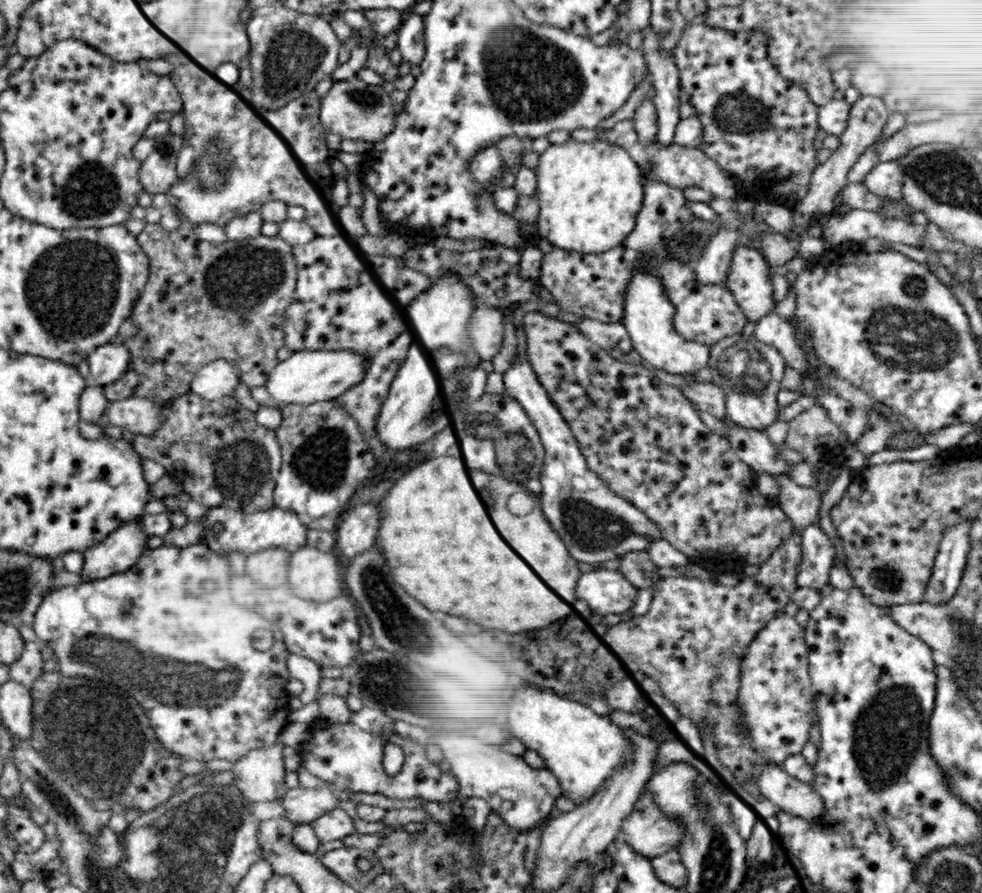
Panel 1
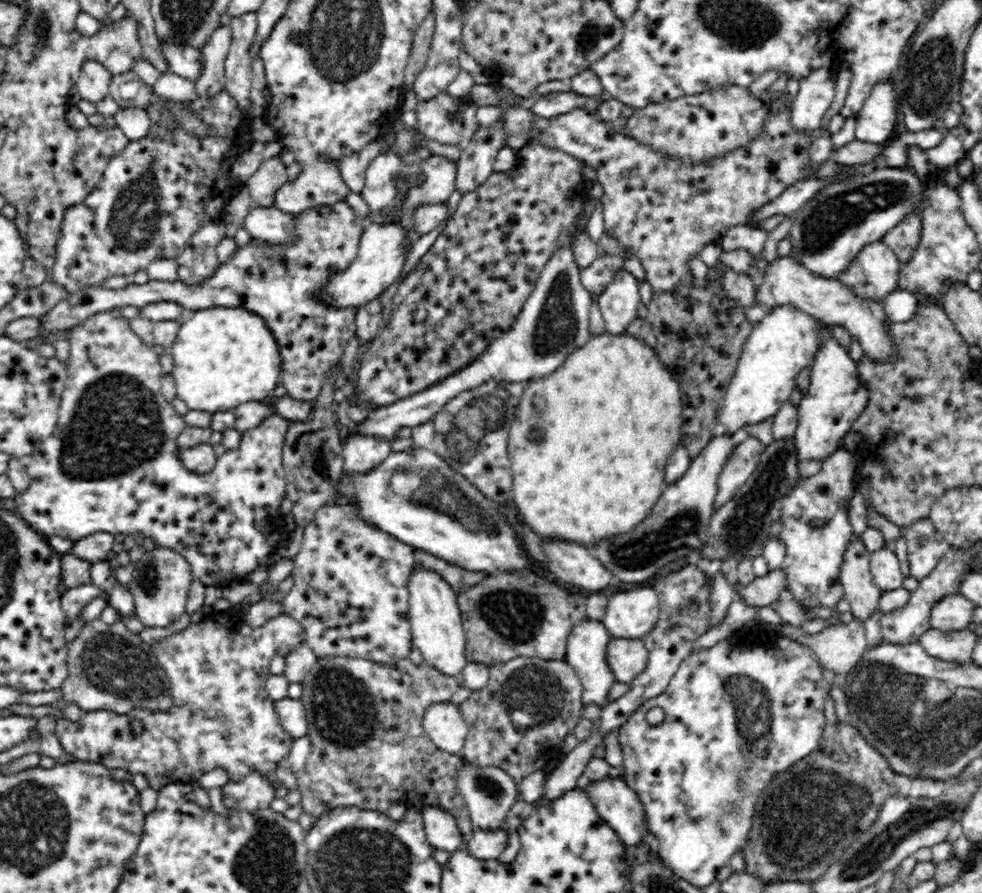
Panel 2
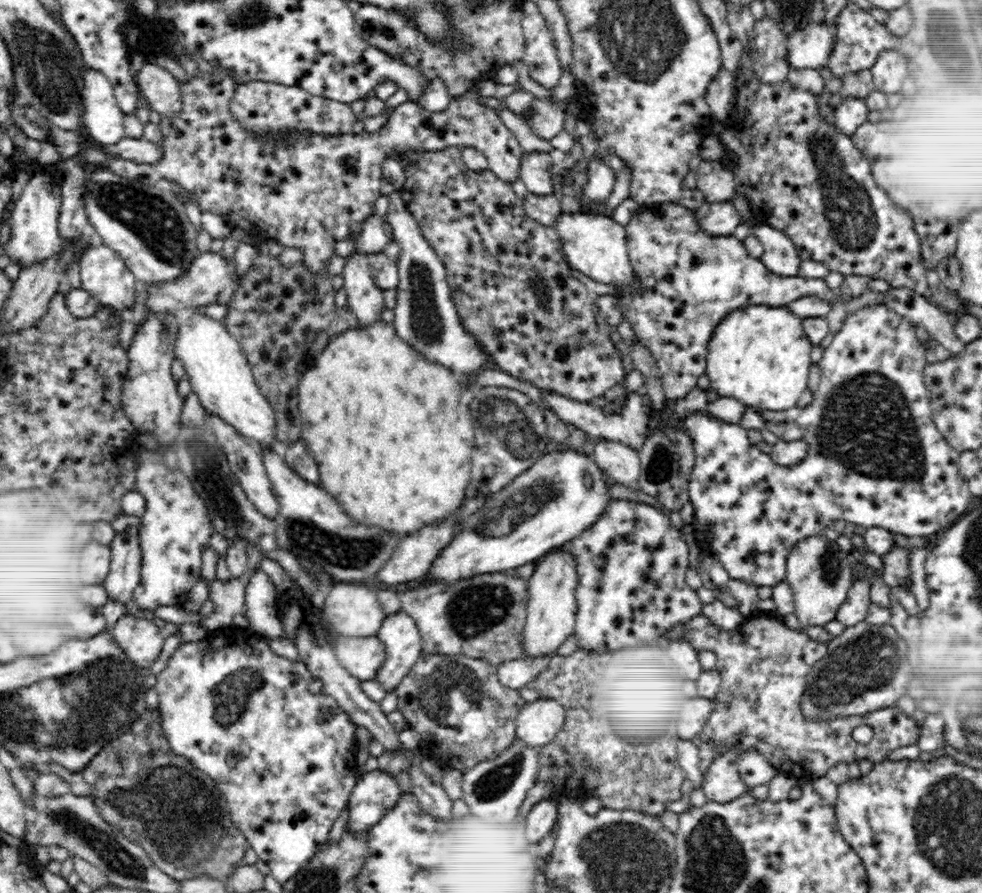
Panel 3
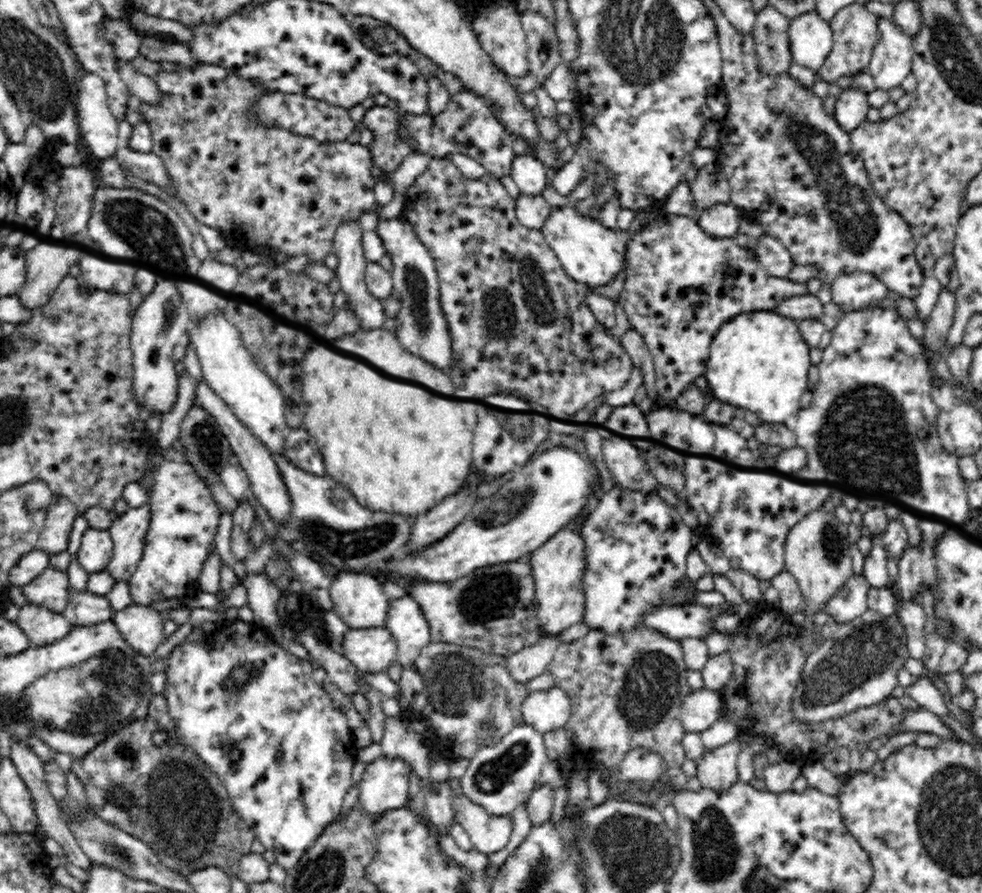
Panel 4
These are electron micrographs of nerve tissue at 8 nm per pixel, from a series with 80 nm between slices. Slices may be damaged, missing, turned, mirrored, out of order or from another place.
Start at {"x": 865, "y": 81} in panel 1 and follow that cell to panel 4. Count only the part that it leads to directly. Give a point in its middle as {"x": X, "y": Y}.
{"x": 892, "y": 58}

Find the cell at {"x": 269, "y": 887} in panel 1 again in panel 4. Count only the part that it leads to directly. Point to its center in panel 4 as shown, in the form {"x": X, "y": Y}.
{"x": 52, "y": 589}

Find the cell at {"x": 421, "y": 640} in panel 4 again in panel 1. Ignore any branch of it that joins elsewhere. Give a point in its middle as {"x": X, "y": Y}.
{"x": 246, "y": 532}

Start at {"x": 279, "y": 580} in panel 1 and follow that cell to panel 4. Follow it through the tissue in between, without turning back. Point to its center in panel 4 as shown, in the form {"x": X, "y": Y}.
{"x": 372, "y": 649}

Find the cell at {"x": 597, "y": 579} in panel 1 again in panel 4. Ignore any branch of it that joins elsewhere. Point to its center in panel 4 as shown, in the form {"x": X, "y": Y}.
{"x": 348, "y": 245}

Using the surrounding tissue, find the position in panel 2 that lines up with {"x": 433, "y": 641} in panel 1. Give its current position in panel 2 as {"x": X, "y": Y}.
{"x": 693, "y": 493}

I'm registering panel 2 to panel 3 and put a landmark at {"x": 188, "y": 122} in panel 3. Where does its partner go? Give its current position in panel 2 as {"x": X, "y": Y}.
{"x": 793, "y": 122}

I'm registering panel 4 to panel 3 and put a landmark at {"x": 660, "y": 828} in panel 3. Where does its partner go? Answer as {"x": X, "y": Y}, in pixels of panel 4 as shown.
{"x": 662, "y": 822}

